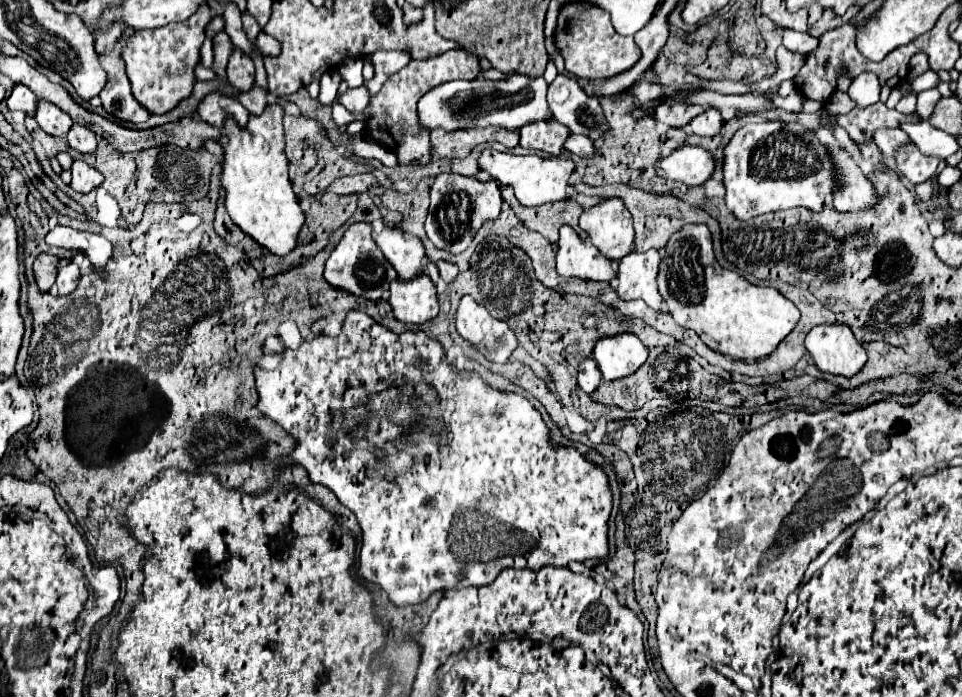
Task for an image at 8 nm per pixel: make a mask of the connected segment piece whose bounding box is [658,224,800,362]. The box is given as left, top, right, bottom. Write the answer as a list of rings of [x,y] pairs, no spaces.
[[[684,224],[678,232],[674,232],[664,248],[664,258],[660,260],[658,270],[658,290],[668,306],[668,314],[682,326],[694,330],[702,342],[714,352],[728,354],[734,360],[752,362],[768,356],[776,346],[792,332],[798,322],[798,308],[786,296],[782,296],[776,288],[754,286],[746,278],[738,276],[732,270],[724,270],[712,250],[712,236],[704,224]]]

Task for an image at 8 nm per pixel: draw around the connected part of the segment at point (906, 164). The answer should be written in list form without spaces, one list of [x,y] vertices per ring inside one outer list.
[[[910,144],[896,150],[894,162],[900,174],[904,174],[912,184],[920,184],[920,182],[926,182],[930,176],[934,176],[940,158],[924,156],[914,144]]]

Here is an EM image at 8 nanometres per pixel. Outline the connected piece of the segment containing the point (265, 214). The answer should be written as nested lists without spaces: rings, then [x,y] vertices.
[[[276,102],[268,104],[260,116],[250,114],[248,124],[240,128],[232,116],[224,118],[224,160],[222,160],[222,188],[226,190],[226,210],[232,222],[252,236],[260,246],[284,256],[294,248],[300,232],[304,212],[292,192],[288,180],[288,160],[284,156],[284,108]]]

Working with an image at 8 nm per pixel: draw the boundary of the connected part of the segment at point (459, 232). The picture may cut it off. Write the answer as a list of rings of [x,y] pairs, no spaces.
[[[438,174],[430,188],[430,196],[432,196],[432,204],[428,210],[426,234],[436,248],[444,248],[454,254],[470,246],[482,222],[488,218],[496,218],[502,204],[496,180],[480,182],[478,178],[460,176],[460,174]]]

